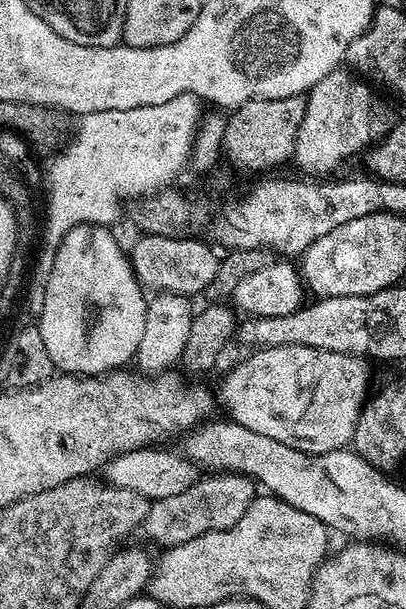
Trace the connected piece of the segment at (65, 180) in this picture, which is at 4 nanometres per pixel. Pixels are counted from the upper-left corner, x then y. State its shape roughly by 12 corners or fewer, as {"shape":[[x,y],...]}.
{"shape":[[203,101],[81,113],[48,208],[114,226],[187,171]]}

